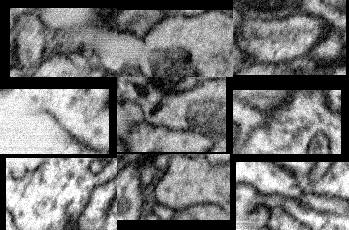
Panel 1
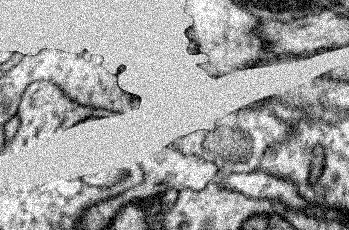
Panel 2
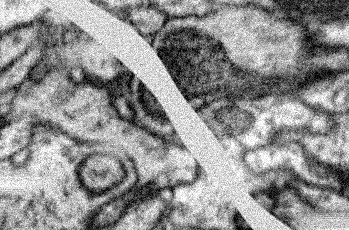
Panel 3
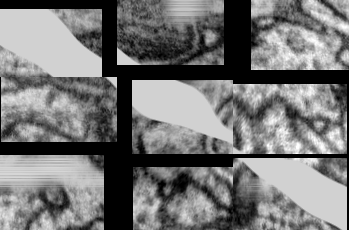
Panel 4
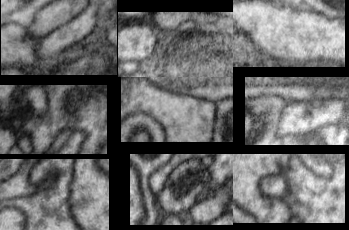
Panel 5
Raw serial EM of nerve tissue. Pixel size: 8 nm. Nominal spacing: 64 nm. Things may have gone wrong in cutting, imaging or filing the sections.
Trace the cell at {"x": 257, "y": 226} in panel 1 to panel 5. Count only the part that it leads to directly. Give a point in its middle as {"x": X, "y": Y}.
{"x": 274, "y": 187}

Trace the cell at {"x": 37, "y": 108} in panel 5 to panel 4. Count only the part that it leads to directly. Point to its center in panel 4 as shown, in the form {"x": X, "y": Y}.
{"x": 348, "y": 56}

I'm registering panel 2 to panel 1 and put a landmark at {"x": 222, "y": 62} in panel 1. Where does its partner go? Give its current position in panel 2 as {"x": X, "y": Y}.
{"x": 214, "y": 39}

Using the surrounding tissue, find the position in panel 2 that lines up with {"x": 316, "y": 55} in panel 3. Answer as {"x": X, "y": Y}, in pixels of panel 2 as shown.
{"x": 295, "y": 51}

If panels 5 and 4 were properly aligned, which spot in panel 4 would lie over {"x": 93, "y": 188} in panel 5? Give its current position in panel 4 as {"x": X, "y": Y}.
{"x": 242, "y": 184}

